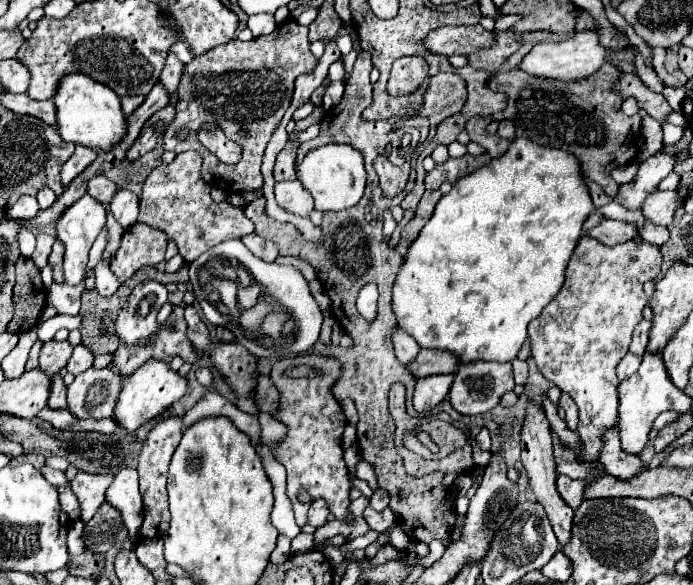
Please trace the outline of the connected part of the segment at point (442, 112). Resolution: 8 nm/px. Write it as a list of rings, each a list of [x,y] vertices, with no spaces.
[[[440,72],[430,80],[428,92],[424,96],[424,112],[430,122],[430,132],[426,140],[432,140],[440,118],[448,118],[460,112],[466,100],[466,82],[454,72]]]

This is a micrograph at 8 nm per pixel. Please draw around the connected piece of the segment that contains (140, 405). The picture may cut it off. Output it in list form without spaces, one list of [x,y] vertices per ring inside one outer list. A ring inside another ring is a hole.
[[[150,358],[132,376],[126,378],[124,392],[120,392],[120,400],[116,402],[114,418],[118,420],[120,426],[124,426],[128,430],[136,430],[146,420],[156,418],[168,406],[178,402],[186,392],[188,392],[188,378],[186,376],[182,376],[178,370],[172,370],[170,362],[160,360],[160,358]]]

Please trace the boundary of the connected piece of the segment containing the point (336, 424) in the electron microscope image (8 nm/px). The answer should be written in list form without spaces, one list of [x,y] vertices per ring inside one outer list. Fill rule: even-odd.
[[[302,354],[296,358],[282,358],[274,364],[272,368],[272,382],[280,390],[280,414],[278,420],[284,422],[290,430],[284,442],[276,450],[276,460],[284,464],[288,472],[288,498],[292,500],[294,506],[294,516],[296,524],[304,526],[306,524],[306,512],[310,504],[302,504],[298,500],[300,490],[306,490],[312,498],[322,496],[328,502],[330,514],[334,514],[336,520],[350,522],[350,482],[348,482],[348,468],[344,462],[344,450],[342,450],[342,432],[346,428],[346,416],[340,408],[340,404],[334,400],[330,388],[340,376],[340,364],[330,358],[320,358],[320,356],[310,356]],[[298,364],[306,364],[312,370],[318,372],[314,378],[290,378],[284,376],[284,368],[292,368]]]

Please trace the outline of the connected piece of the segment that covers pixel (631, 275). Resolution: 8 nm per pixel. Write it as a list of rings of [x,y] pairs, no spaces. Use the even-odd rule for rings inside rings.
[[[582,236],[568,262],[564,288],[528,328],[538,370],[578,404],[578,434],[584,442],[580,460],[596,460],[602,430],[618,420],[616,366],[626,356],[632,332],[648,304],[642,286],[660,274],[660,264],[660,248],[646,240],[606,246],[592,236]]]

